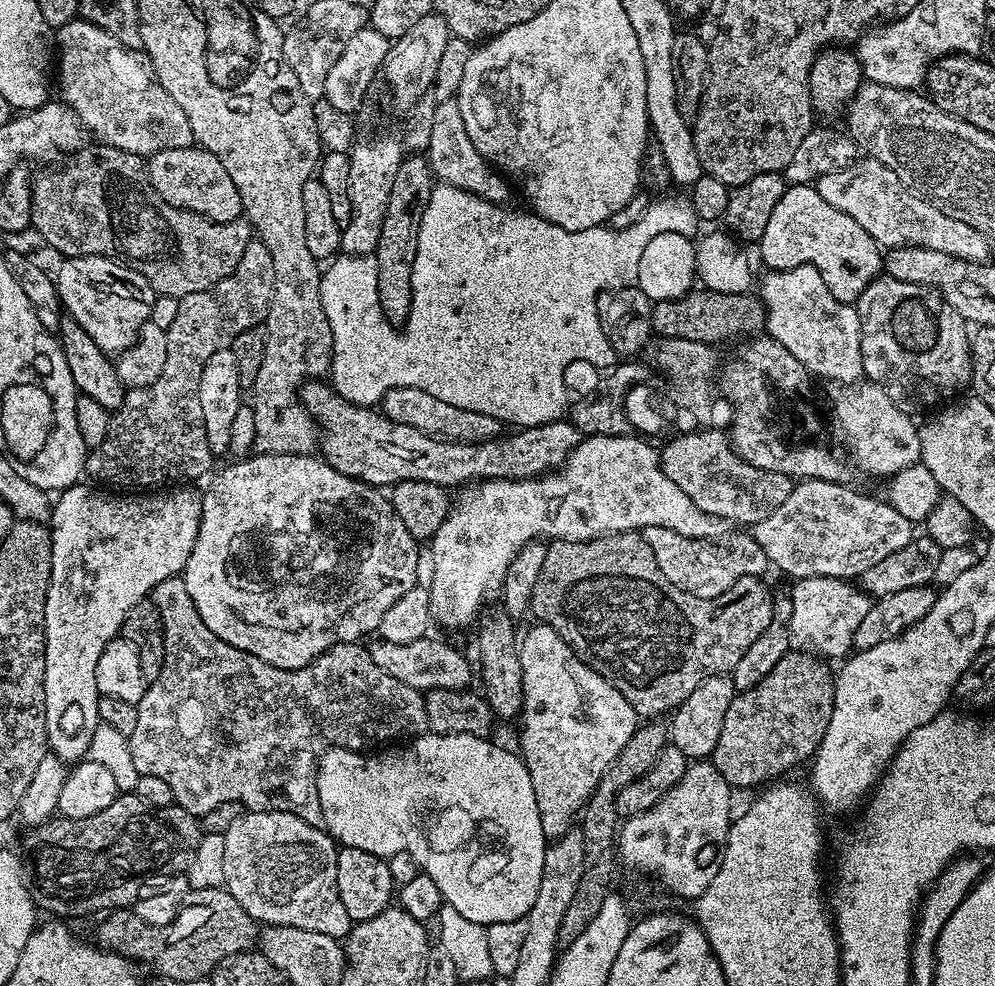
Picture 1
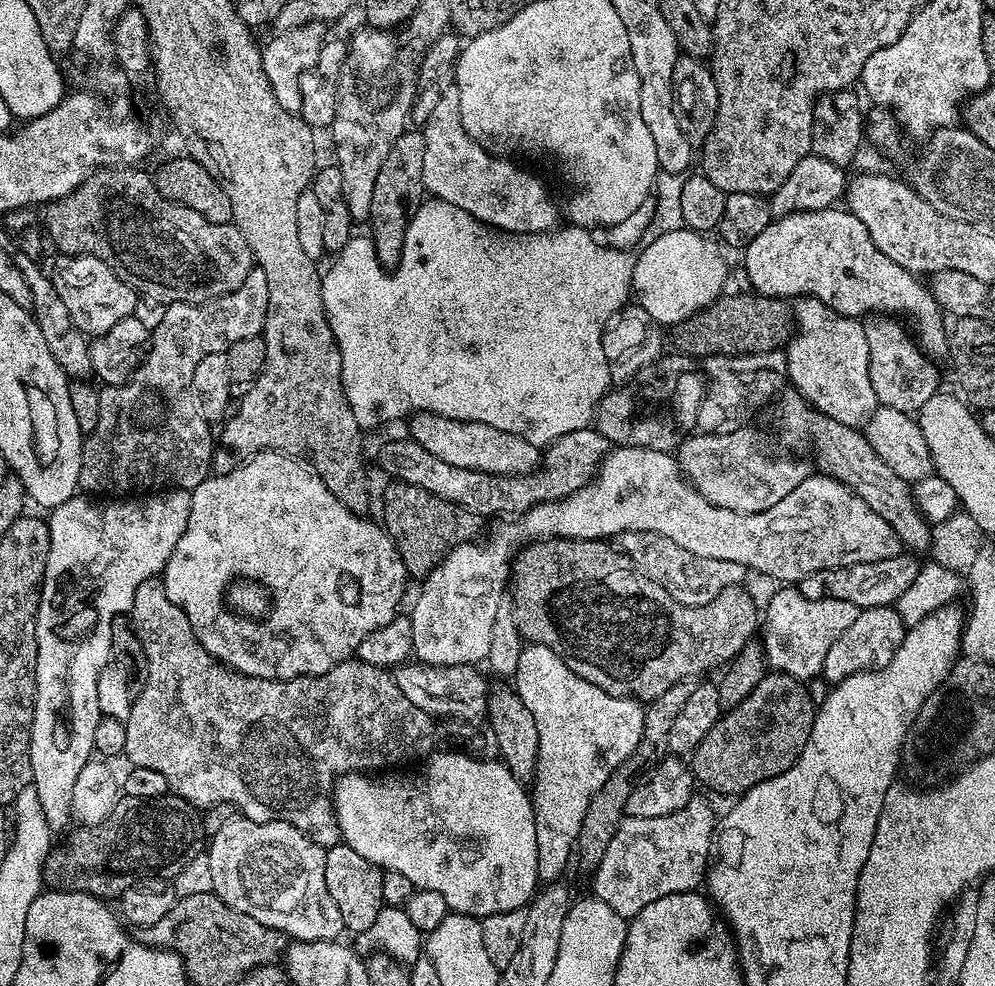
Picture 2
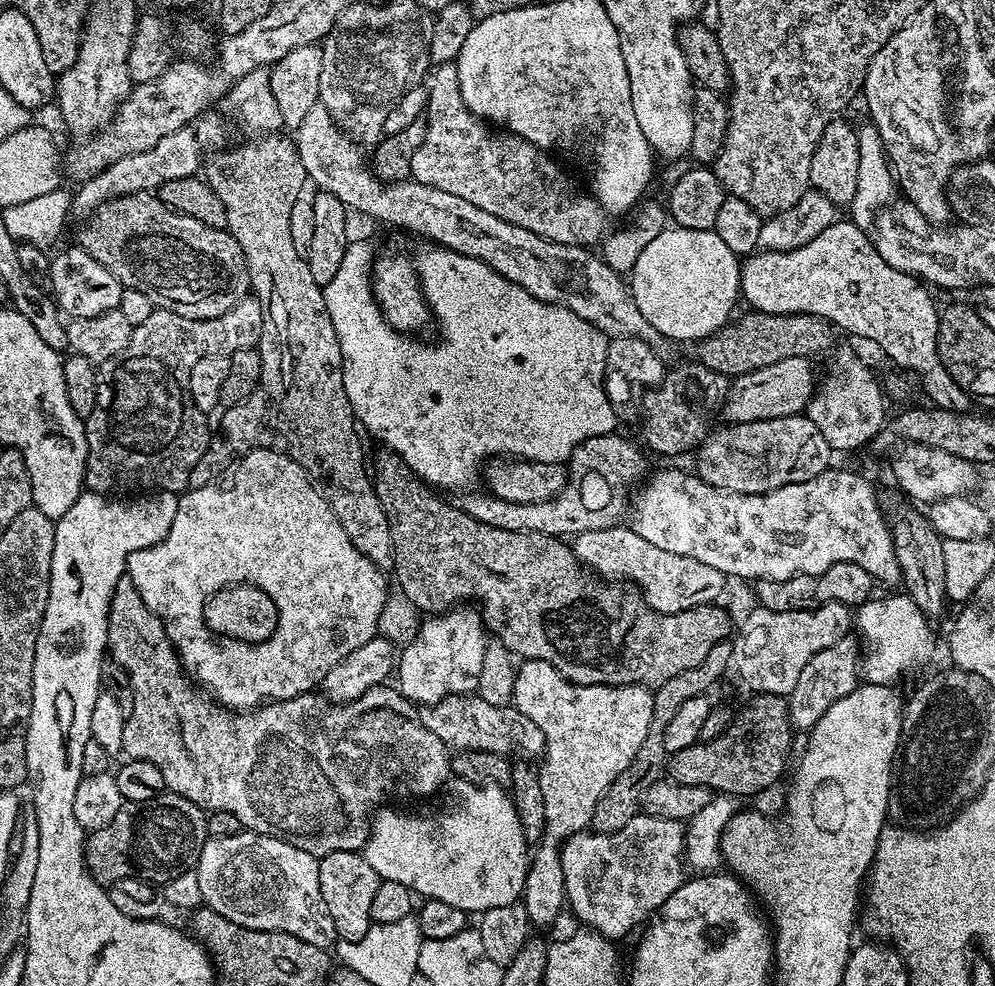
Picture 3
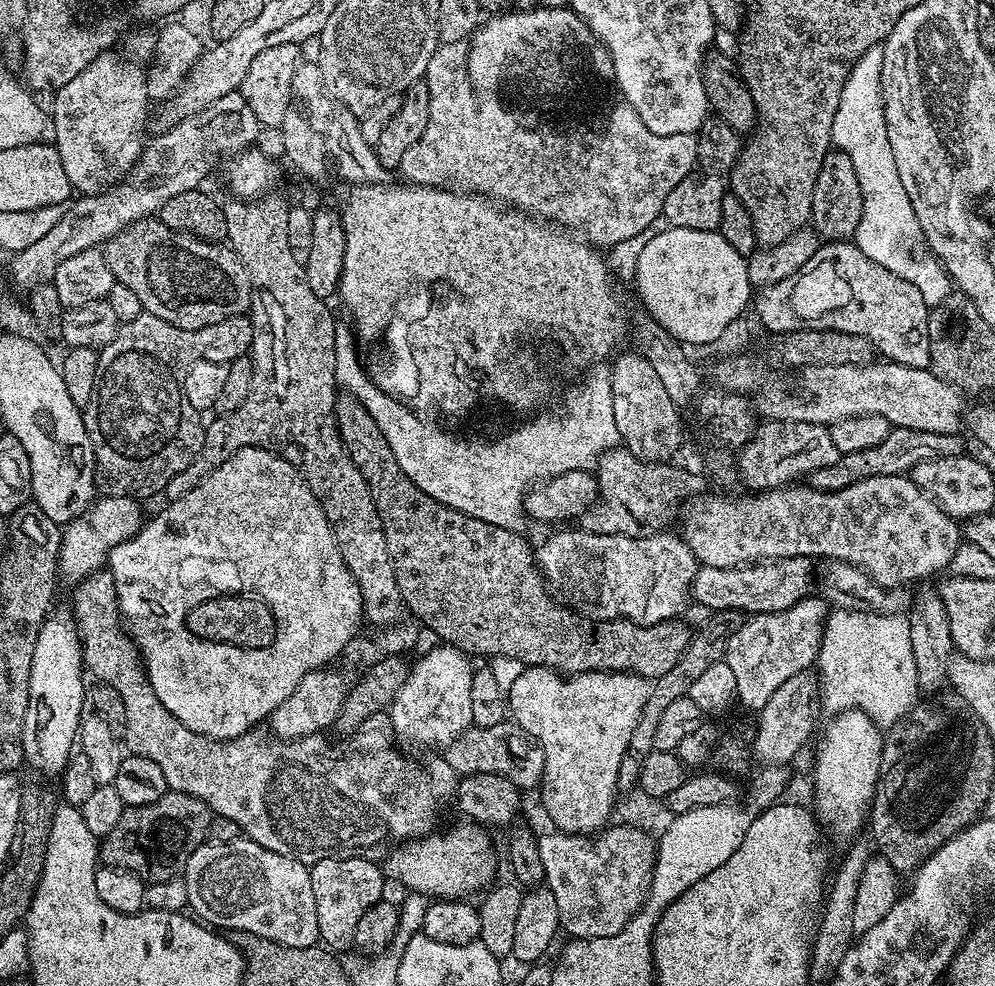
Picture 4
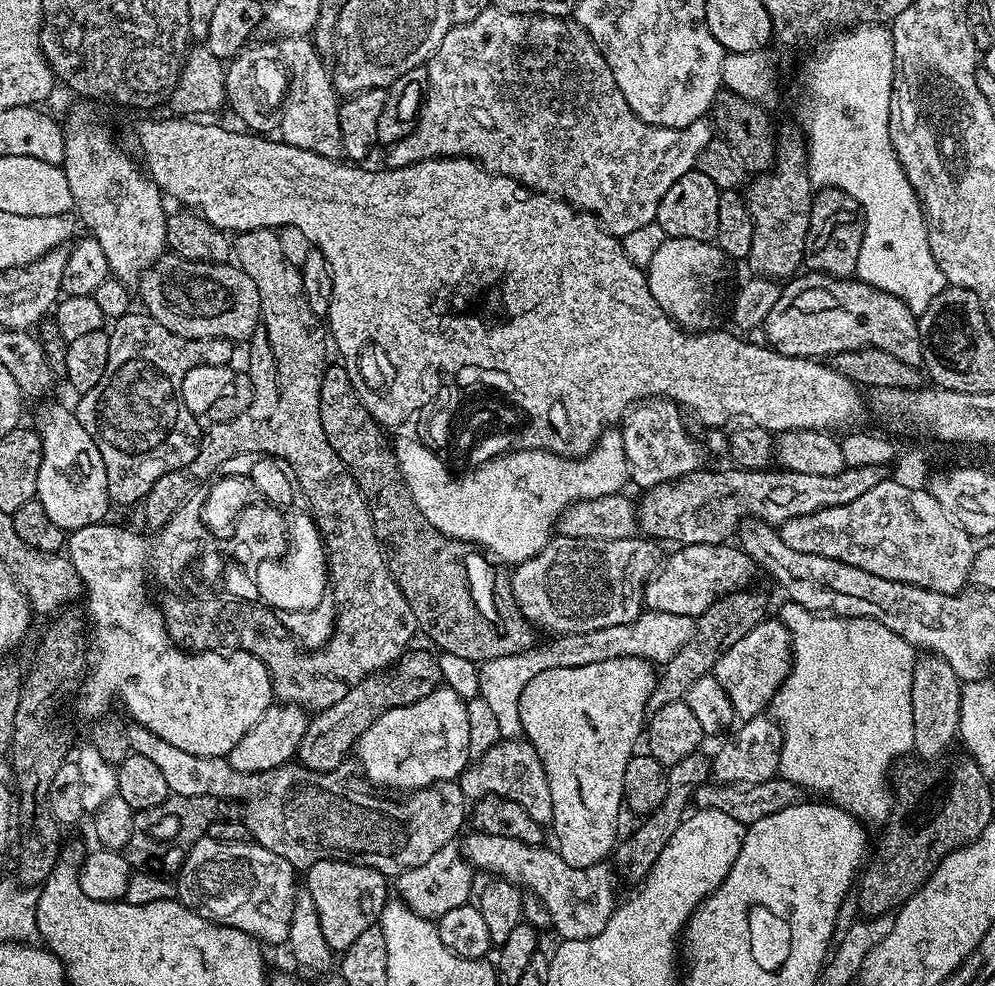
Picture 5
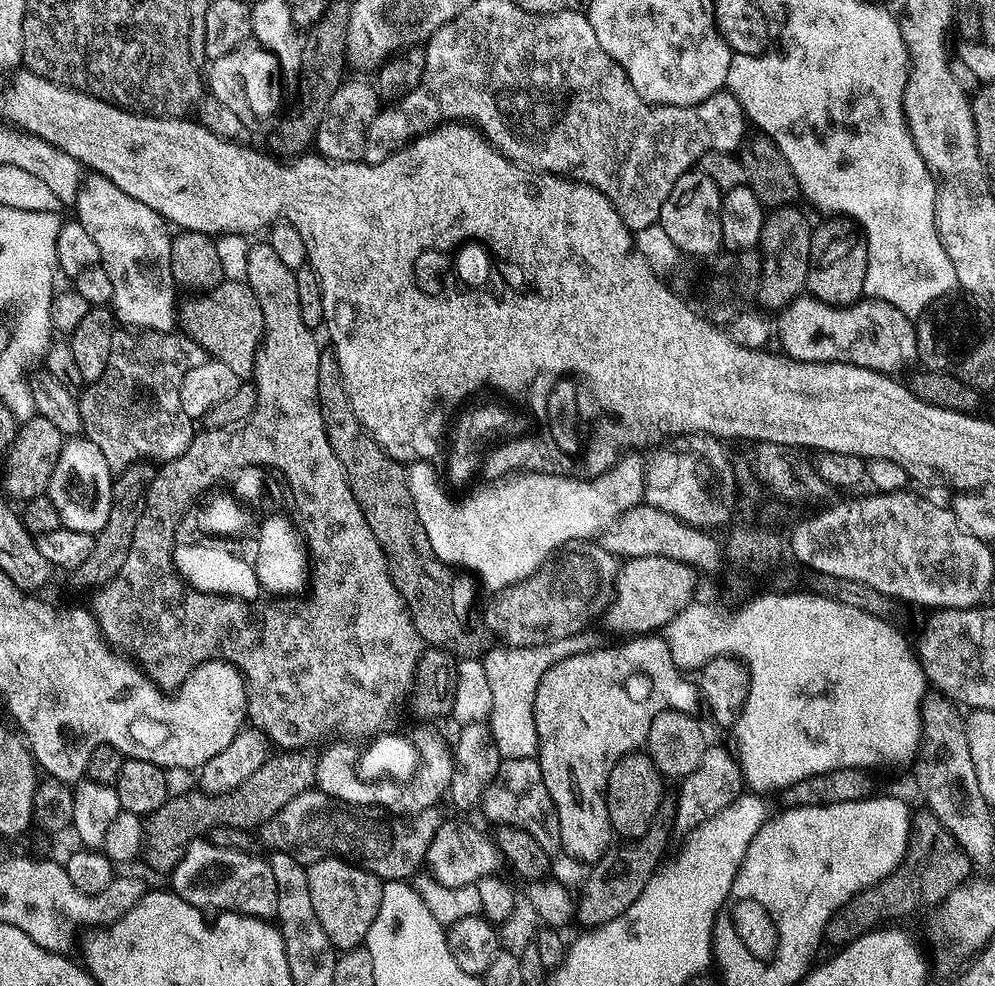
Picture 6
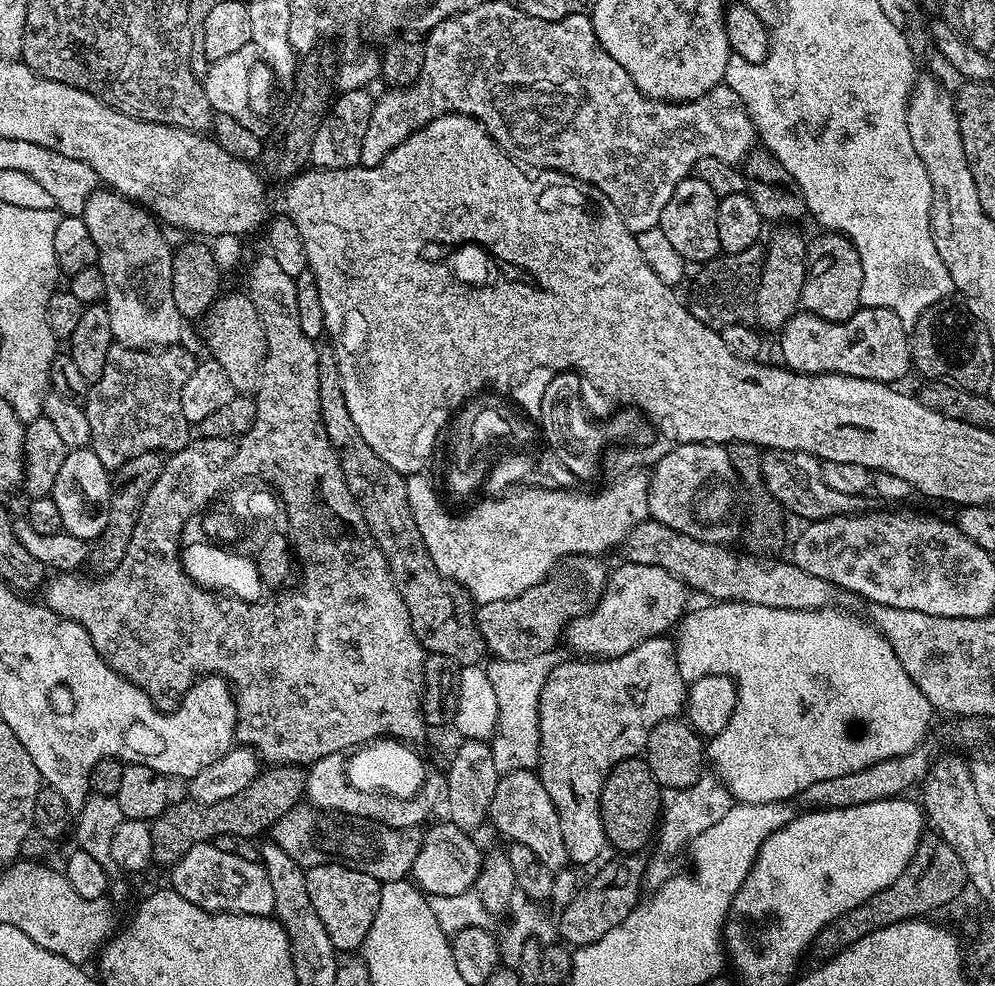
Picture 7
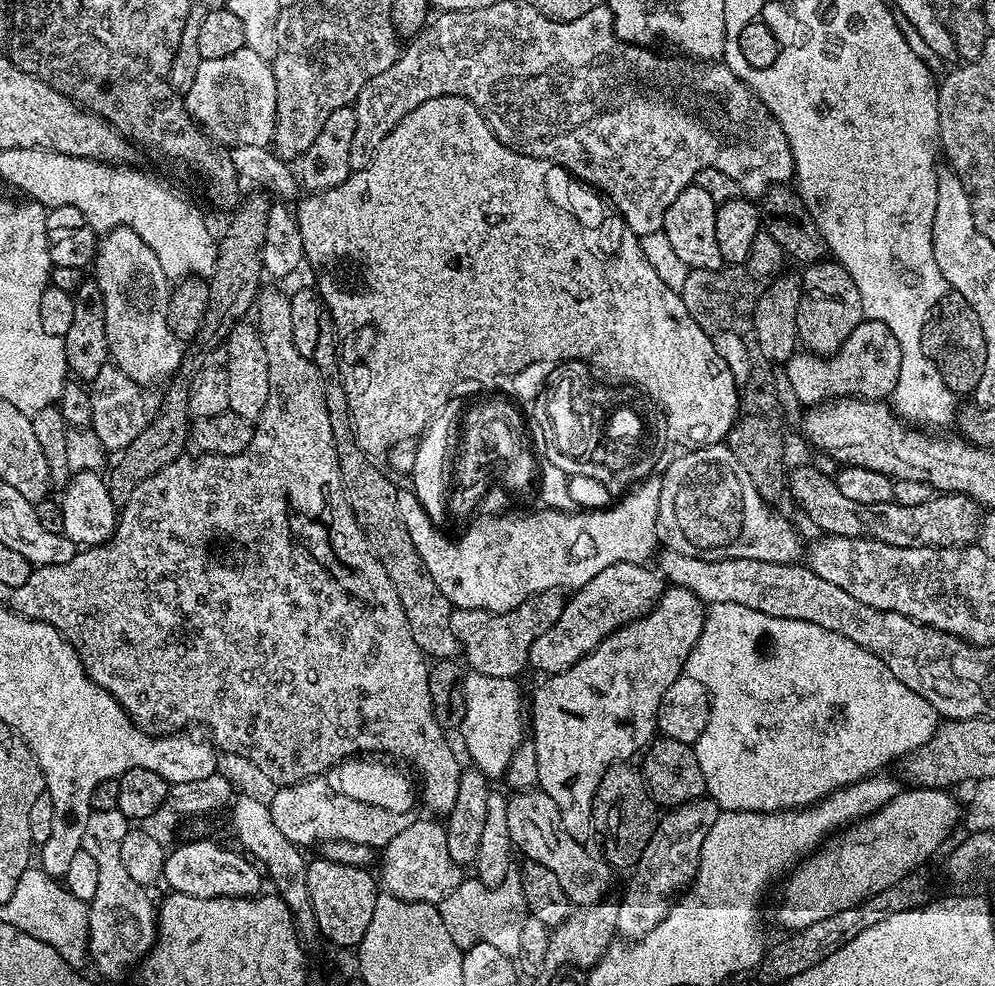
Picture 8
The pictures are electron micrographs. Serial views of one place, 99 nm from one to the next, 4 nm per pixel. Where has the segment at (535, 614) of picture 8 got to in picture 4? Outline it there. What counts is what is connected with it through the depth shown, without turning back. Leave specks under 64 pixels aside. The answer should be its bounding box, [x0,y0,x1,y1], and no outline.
[535,530,698,624]

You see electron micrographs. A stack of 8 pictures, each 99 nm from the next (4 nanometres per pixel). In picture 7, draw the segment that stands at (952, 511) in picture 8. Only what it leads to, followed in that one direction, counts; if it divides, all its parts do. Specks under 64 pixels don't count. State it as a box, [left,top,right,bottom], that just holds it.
[762,448,869,521]

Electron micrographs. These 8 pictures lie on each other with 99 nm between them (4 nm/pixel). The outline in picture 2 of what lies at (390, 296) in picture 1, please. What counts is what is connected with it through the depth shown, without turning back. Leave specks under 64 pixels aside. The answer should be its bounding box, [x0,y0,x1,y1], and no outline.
[368,130,426,266]

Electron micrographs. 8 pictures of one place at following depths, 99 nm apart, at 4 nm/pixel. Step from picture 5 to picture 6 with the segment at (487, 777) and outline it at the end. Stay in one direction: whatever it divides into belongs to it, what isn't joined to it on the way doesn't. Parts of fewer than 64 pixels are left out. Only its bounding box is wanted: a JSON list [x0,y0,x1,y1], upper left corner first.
[478,758,561,854]

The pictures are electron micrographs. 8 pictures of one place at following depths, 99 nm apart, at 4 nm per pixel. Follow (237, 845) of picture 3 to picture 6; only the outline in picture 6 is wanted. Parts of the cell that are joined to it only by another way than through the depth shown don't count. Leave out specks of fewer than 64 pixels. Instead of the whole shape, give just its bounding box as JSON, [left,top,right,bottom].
[170,838,278,917]

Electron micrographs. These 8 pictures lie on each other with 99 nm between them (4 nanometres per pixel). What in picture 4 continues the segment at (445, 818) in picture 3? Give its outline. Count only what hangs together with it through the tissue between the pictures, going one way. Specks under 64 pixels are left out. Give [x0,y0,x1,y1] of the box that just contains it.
[386,822,497,900]

